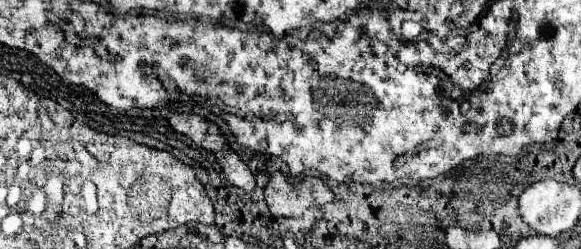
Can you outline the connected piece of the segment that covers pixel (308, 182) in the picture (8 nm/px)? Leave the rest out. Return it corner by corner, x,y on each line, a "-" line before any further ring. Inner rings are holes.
281,172
271,174
265,188
265,202
275,218
299,216
307,208
325,206
335,200
335,194
321,178
307,176
301,184
293,186

